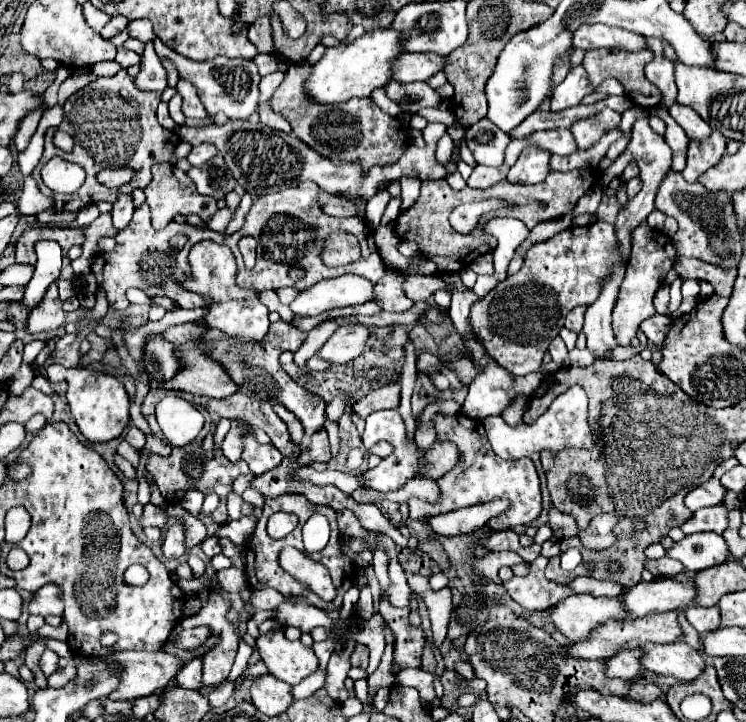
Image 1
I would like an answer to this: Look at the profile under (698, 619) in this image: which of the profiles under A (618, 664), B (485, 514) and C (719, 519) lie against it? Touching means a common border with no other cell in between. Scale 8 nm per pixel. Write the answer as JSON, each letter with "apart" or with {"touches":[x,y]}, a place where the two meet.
{"A":"apart","B":"apart","C":"apart"}

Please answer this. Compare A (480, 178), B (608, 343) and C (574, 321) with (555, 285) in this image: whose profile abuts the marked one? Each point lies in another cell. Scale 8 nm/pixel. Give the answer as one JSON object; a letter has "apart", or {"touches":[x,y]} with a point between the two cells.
{"A":"apart","B":{"touches":[602,283]},"C":{"touches":[570,310]}}

